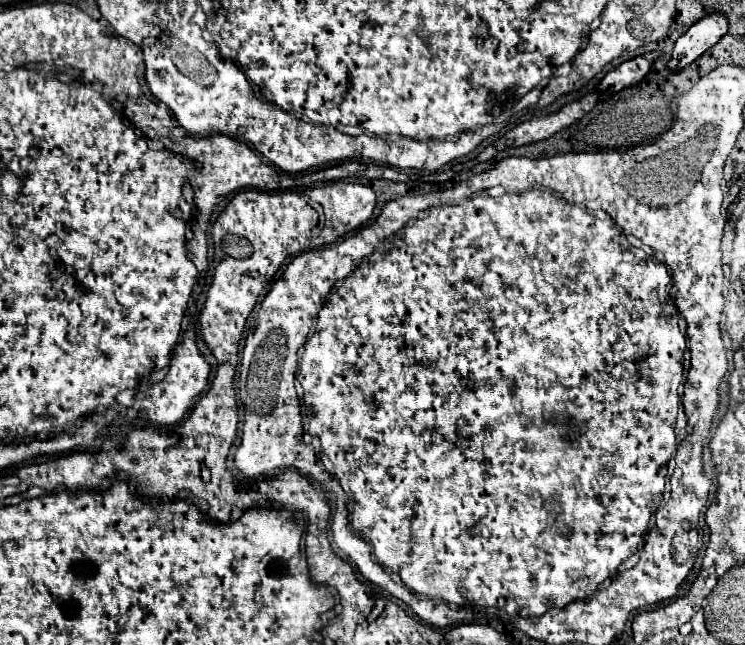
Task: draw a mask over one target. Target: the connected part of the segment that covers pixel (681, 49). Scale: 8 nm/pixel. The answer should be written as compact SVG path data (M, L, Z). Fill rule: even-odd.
M709 13L701 21L697 21L685 35L681 35L675 43L669 69L679 71L685 65L699 59L707 49L711 49L729 29L727 17L723 13Z

